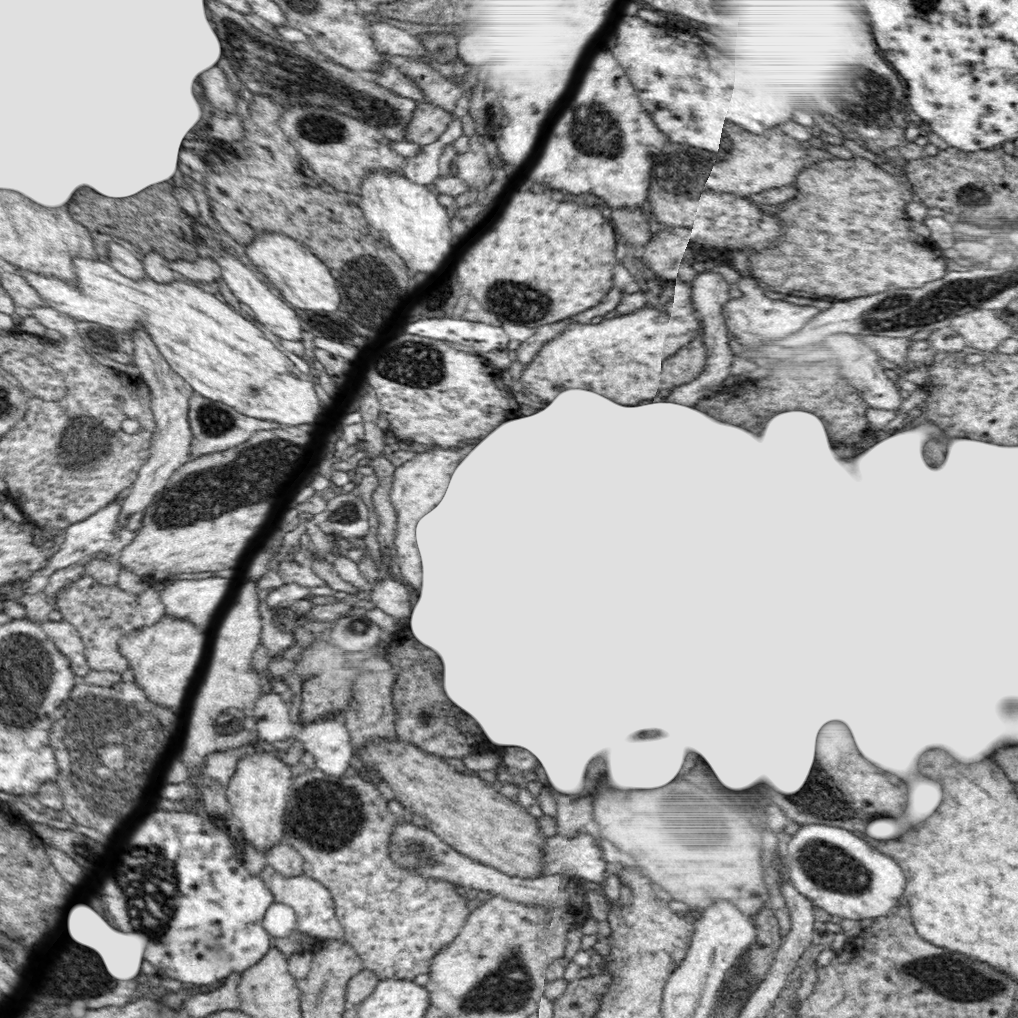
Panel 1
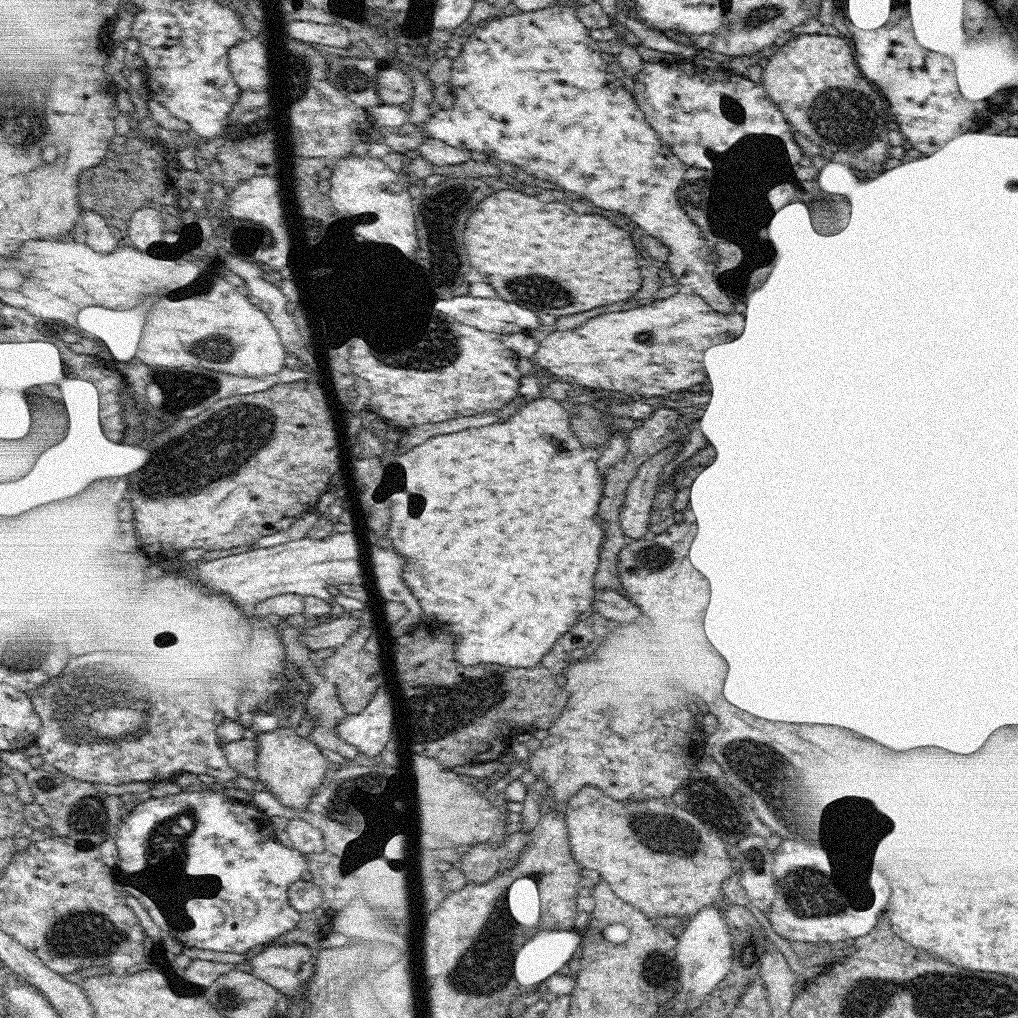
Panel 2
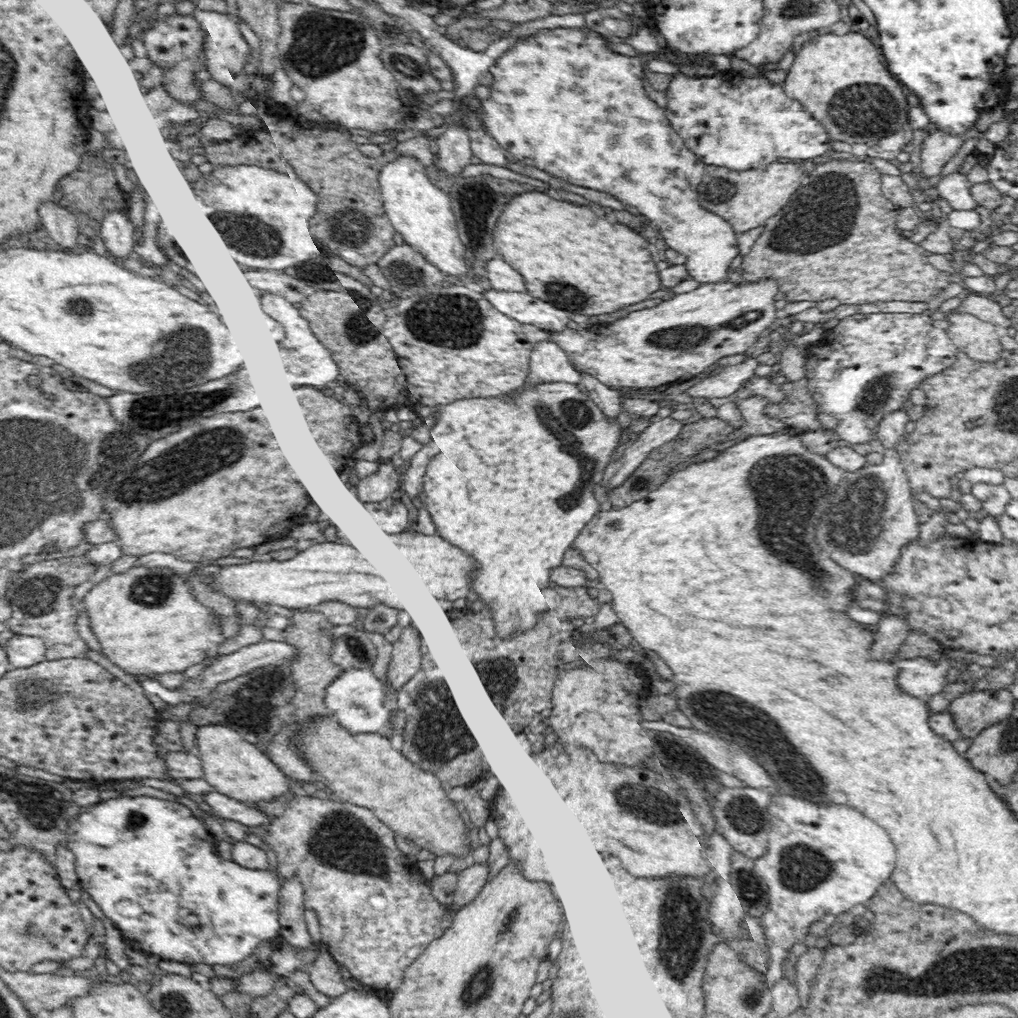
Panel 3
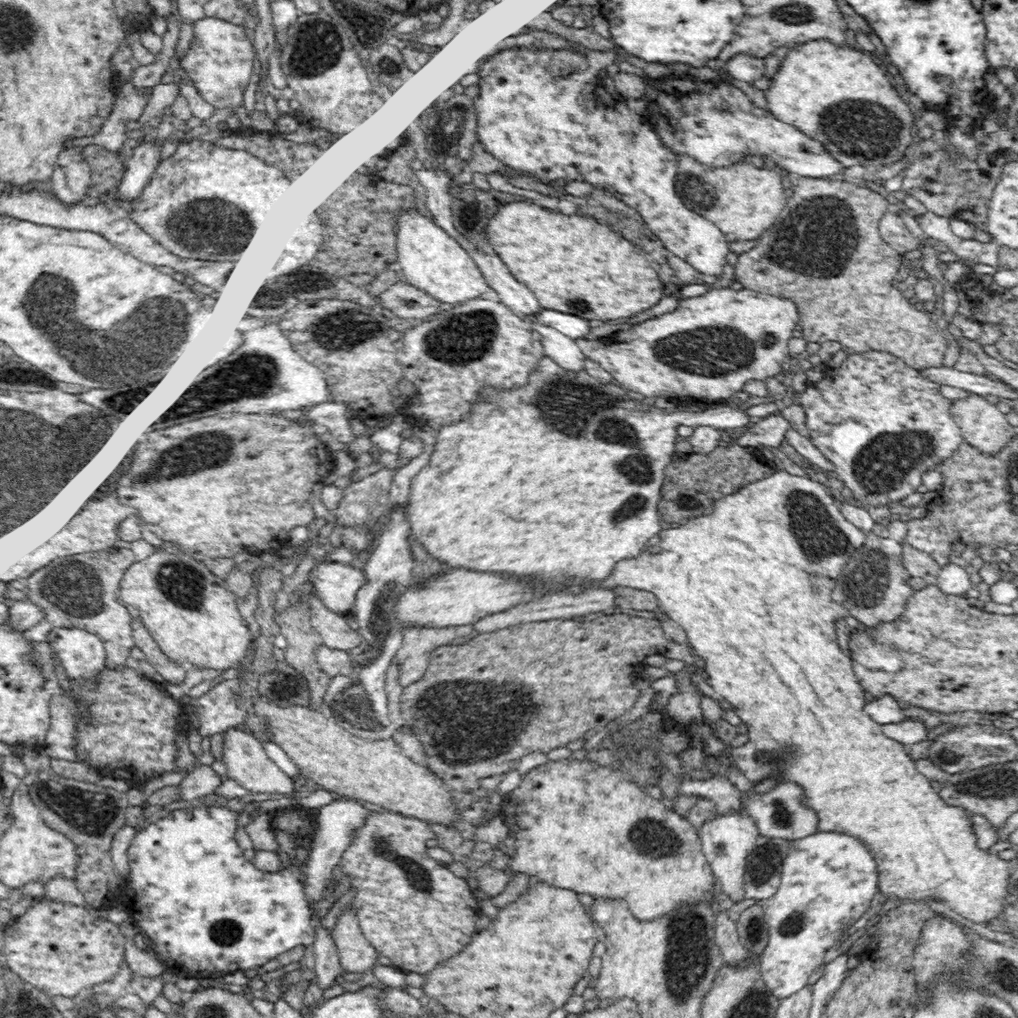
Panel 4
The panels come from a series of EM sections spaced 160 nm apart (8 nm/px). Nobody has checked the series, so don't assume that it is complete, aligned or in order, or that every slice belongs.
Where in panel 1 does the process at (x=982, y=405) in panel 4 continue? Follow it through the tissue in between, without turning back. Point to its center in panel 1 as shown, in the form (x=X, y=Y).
(x=982, y=329)

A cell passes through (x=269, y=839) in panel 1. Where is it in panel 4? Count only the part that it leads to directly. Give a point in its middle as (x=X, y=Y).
(x=248, y=764)

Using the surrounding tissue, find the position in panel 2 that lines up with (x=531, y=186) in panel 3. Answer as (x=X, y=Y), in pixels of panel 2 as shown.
(x=499, y=192)

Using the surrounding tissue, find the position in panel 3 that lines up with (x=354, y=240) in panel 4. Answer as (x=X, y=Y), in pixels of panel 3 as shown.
(x=350, y=214)

